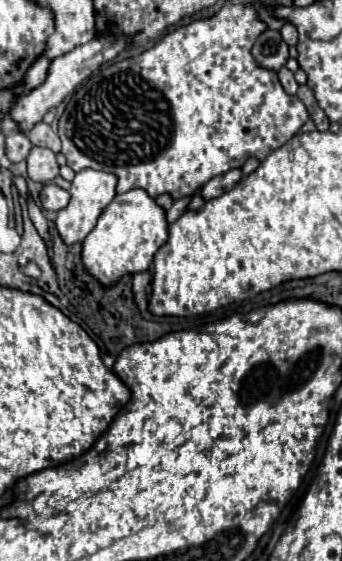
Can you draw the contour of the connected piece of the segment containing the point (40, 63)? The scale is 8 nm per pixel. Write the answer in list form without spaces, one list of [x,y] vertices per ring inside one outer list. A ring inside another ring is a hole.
[[[42,55],[42,57],[28,69],[28,73],[26,73],[26,77],[24,77],[24,85],[30,87],[30,89],[40,87],[40,85],[44,83],[46,75],[48,75],[48,67],[50,67],[50,59]]]

